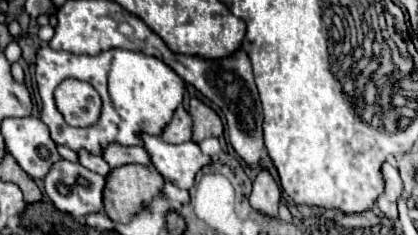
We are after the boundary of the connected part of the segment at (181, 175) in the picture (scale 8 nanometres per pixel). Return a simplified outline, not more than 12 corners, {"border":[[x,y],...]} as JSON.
{"border":[[140,135],[152,165],[180,189],[210,163],[194,141]]}

